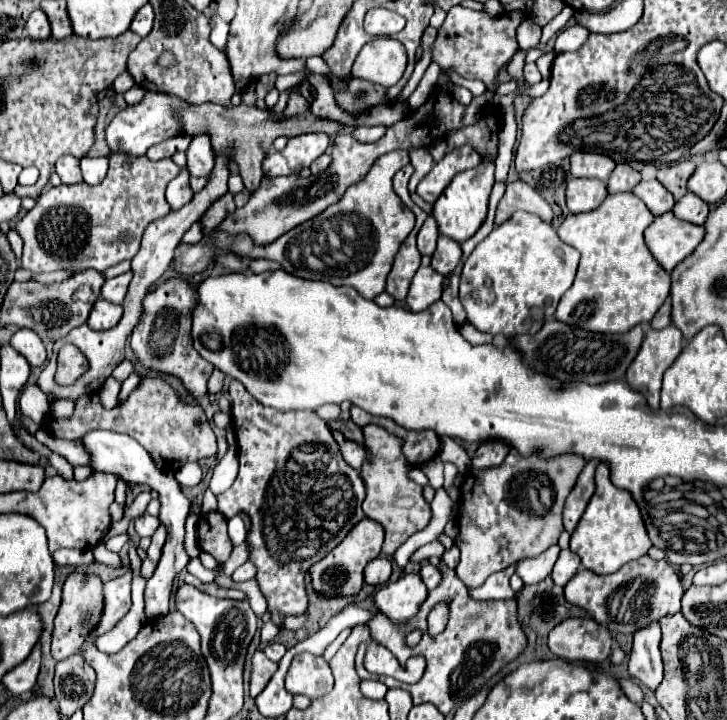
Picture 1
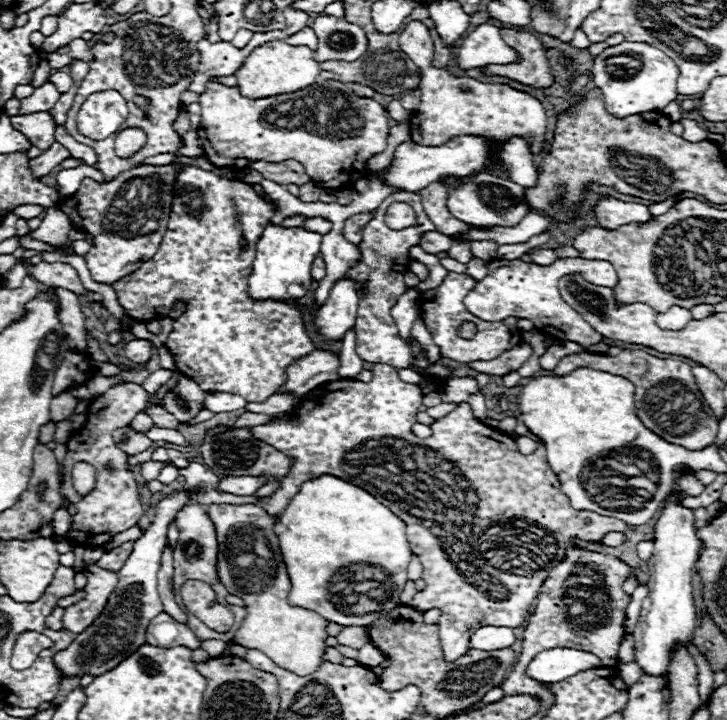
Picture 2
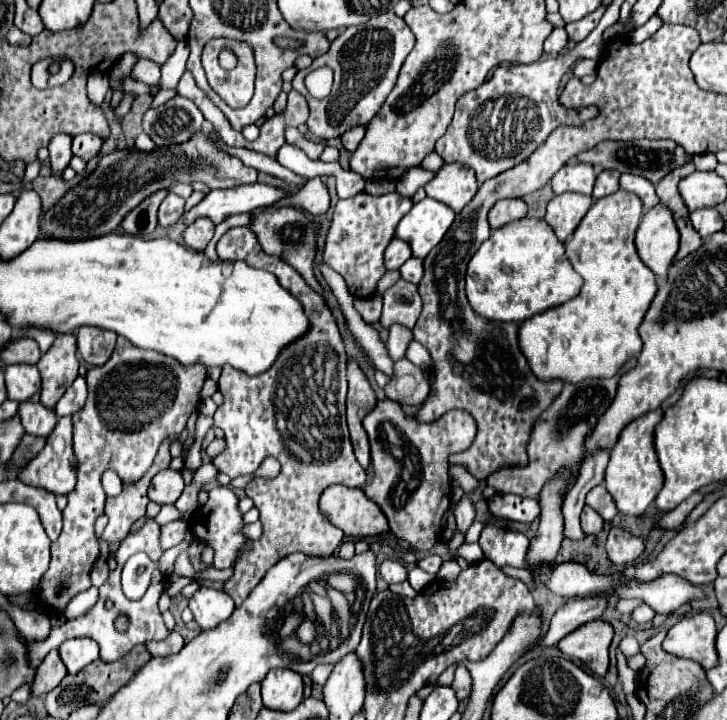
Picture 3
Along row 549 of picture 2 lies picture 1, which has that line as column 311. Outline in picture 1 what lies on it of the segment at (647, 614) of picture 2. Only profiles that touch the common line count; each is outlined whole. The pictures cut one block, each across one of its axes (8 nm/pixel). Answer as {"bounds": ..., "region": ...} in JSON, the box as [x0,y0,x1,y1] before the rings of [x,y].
{"bounds":[286,652,334,700],"region":[[[306,652],[294,656],[286,674],[286,690],[290,694],[304,694],[314,700],[328,694],[332,686],[334,678],[328,668],[328,662],[324,662],[322,656]]]}

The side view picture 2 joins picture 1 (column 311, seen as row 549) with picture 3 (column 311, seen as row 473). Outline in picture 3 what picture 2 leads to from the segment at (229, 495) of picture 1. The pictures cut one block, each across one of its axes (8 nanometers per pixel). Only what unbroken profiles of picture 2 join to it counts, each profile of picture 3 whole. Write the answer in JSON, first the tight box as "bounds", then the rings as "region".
{"bounds":[212,226,366,606],"region":[[[250,226],[230,228],[218,240],[216,250],[218,250],[220,260],[244,260],[252,268],[262,268],[262,270],[272,272],[278,278],[280,286],[290,290],[294,294],[294,298],[300,300],[300,304],[304,306],[304,312],[310,320],[308,332],[304,336],[300,336],[298,340],[294,340],[292,344],[288,344],[286,348],[282,348],[276,362],[270,366],[270,370],[266,370],[258,376],[250,376],[250,374],[240,372],[240,370],[226,364],[226,366],[222,366],[222,376],[218,380],[218,388],[224,396],[224,404],[214,414],[214,426],[224,430],[226,450],[212,460],[214,466],[218,466],[218,470],[229,477],[236,478],[238,474],[252,474],[252,470],[258,470],[260,460],[264,460],[268,456],[274,456],[282,464],[278,478],[262,480],[262,492],[246,492],[246,496],[252,498],[254,506],[260,510],[260,522],[264,526],[264,532],[262,532],[260,540],[252,540],[246,544],[246,552],[242,552],[242,560],[238,560],[238,564],[234,564],[234,576],[230,580],[226,580],[226,584],[224,584],[224,592],[228,592],[232,596],[232,600],[236,602],[236,606],[240,606],[248,598],[248,594],[258,586],[258,582],[264,578],[264,574],[284,556],[288,556],[292,552],[326,556],[326,554],[332,554],[342,544],[344,532],[340,528],[332,526],[324,518],[324,514],[318,506],[318,498],[320,498],[322,490],[328,488],[330,484],[344,484],[350,488],[364,486],[366,472],[358,464],[354,450],[352,450],[352,444],[350,444],[350,438],[348,438],[346,406],[344,406],[348,356],[344,350],[344,342],[342,342],[336,318],[332,316],[326,302],[302,280],[302,276],[290,264],[286,264],[284,260],[280,260],[276,256],[268,256],[262,250],[262,246],[260,246],[260,242]]]}

